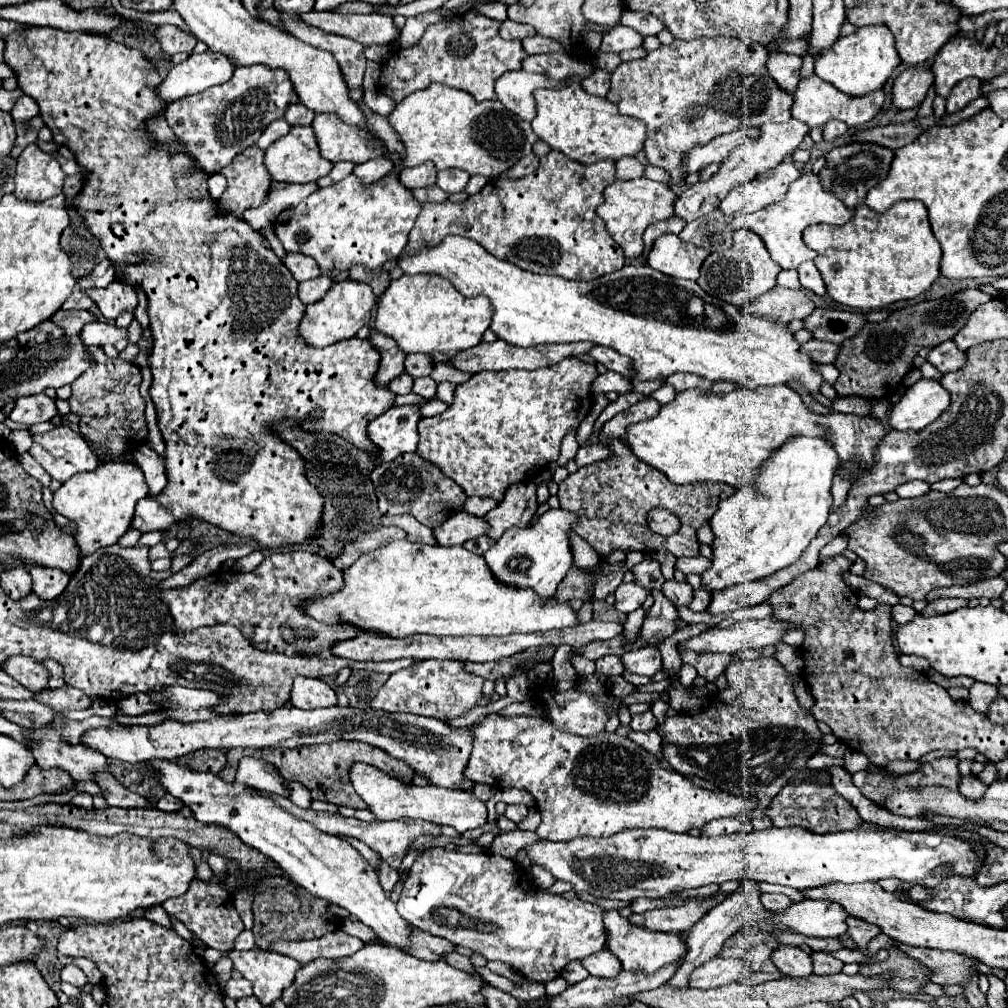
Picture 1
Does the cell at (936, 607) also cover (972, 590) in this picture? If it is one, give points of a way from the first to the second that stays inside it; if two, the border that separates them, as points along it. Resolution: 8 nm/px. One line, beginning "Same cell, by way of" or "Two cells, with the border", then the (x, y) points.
Two cells, with the border (929, 602), (932, 602), (933, 600), (936, 600), (940, 597), (966, 598), (967, 600), (969, 600)

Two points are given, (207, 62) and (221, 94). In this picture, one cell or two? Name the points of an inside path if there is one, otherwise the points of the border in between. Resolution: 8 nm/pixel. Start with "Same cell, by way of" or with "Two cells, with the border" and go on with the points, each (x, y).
Two cells, with the border (166, 105), (185, 98), (185, 96), (198, 94), (203, 92), (203, 90), (207, 90), (207, 88), (227, 82), (227, 80), (231, 79), (236, 67)

